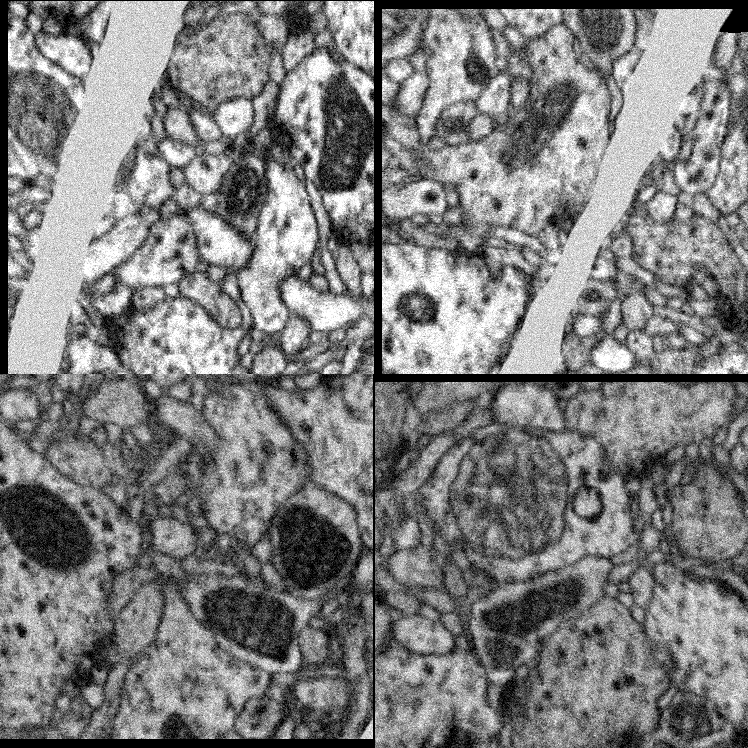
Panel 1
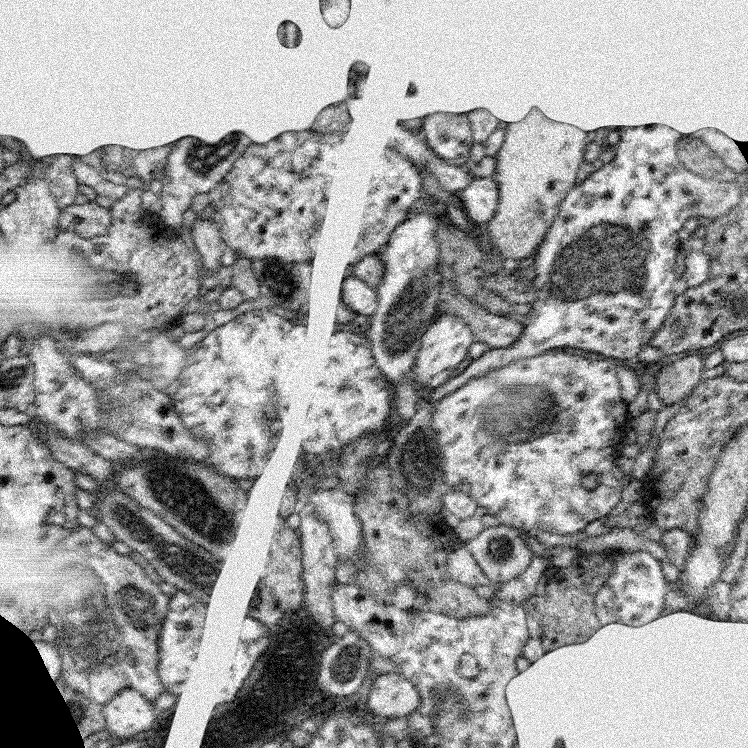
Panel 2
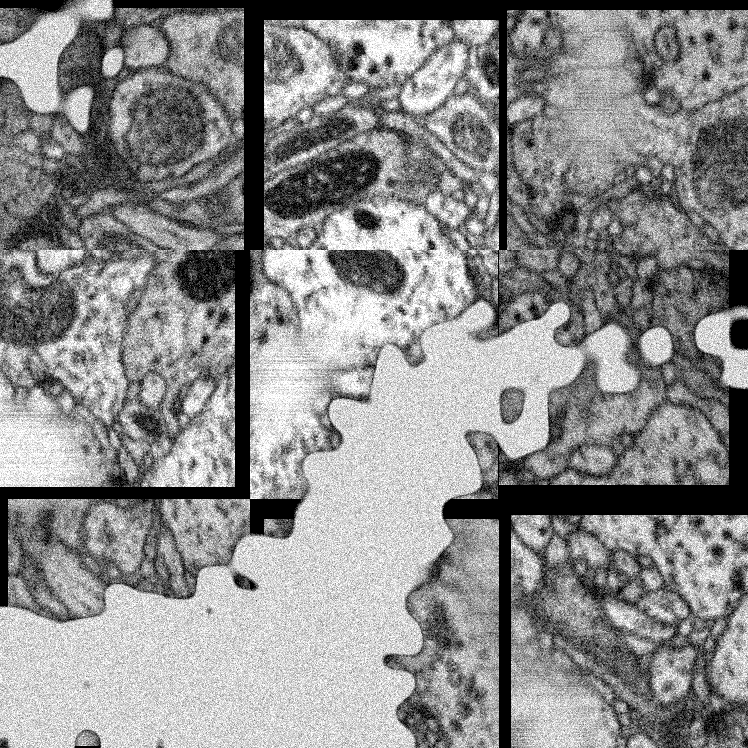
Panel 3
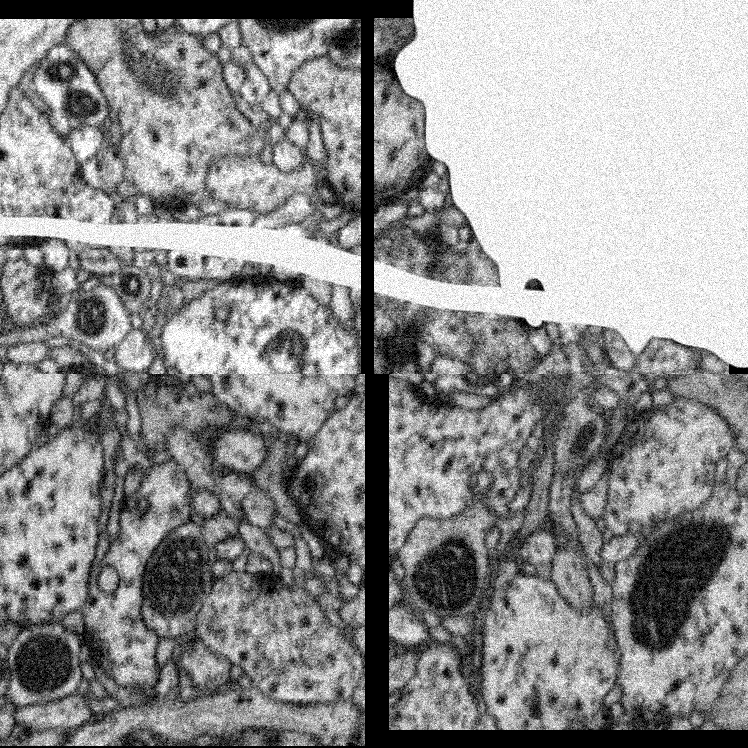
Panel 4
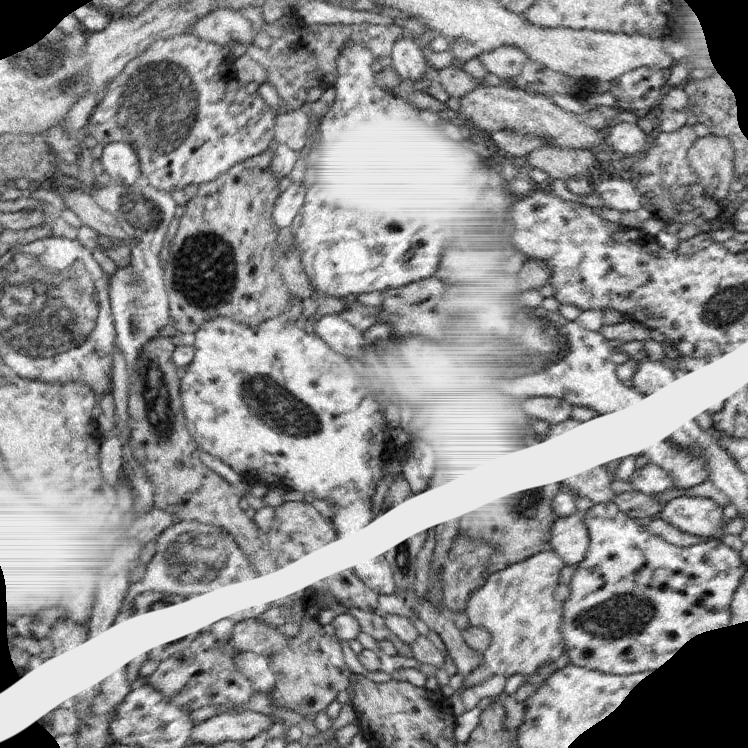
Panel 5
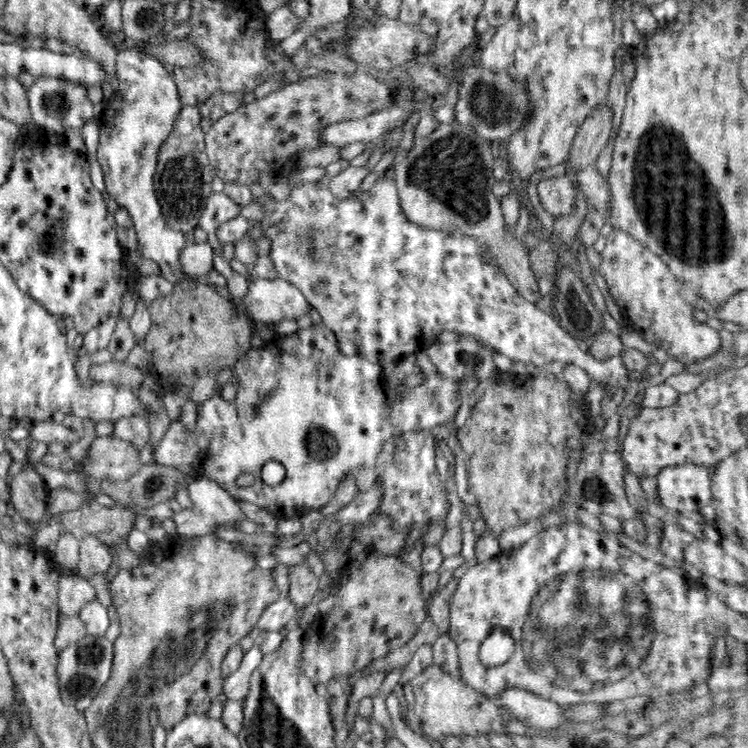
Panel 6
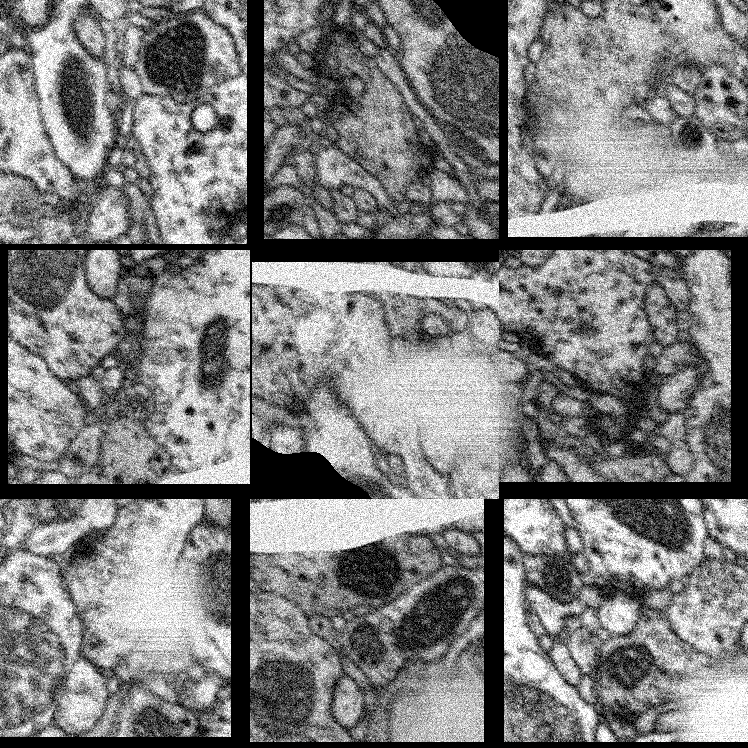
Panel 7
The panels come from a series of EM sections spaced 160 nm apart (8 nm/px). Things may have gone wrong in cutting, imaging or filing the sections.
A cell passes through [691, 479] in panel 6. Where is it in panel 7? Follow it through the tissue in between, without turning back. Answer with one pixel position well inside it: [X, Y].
[347, 704]

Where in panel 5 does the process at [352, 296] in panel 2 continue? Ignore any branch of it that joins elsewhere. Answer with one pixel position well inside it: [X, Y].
[418, 471]

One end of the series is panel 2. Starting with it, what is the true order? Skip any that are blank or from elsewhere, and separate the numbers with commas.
2, 3, 5, 7, 1, 6, 4

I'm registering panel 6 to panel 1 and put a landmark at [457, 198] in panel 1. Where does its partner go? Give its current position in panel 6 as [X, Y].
[288, 561]

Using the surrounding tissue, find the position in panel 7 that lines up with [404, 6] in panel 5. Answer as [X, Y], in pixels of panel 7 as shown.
[318, 302]

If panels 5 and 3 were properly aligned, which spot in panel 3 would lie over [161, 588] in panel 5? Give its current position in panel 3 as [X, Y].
[479, 93]

